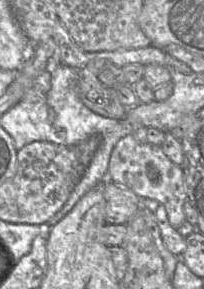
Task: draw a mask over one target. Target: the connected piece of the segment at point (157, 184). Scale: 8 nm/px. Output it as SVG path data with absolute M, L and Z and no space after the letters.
M131 134L122 137L112 149L107 180L131 190L140 198L151 198L158 201L165 207L168 220L176 229L186 221L184 173L181 166L174 164L165 155L161 146L140 143Z

